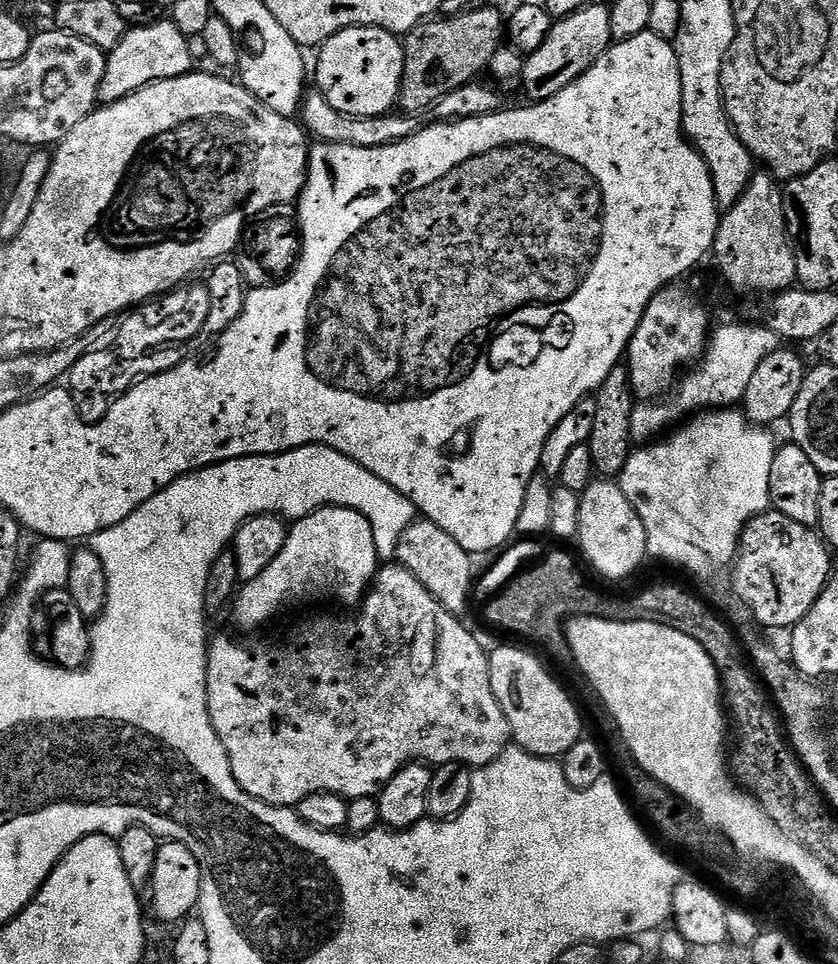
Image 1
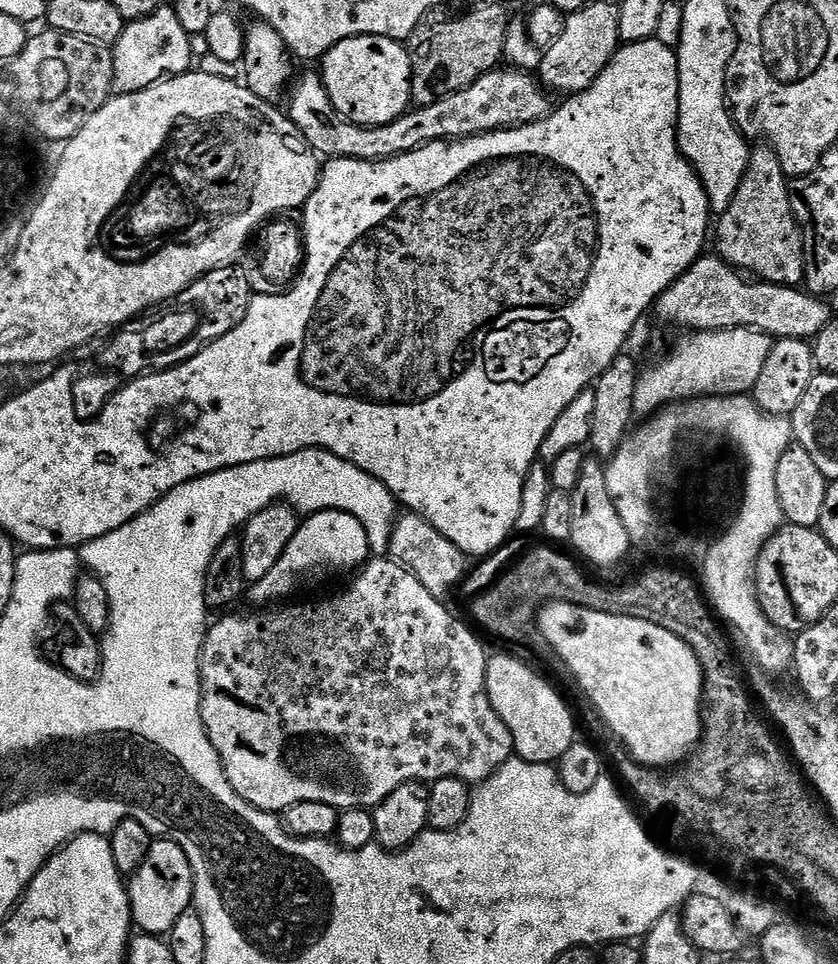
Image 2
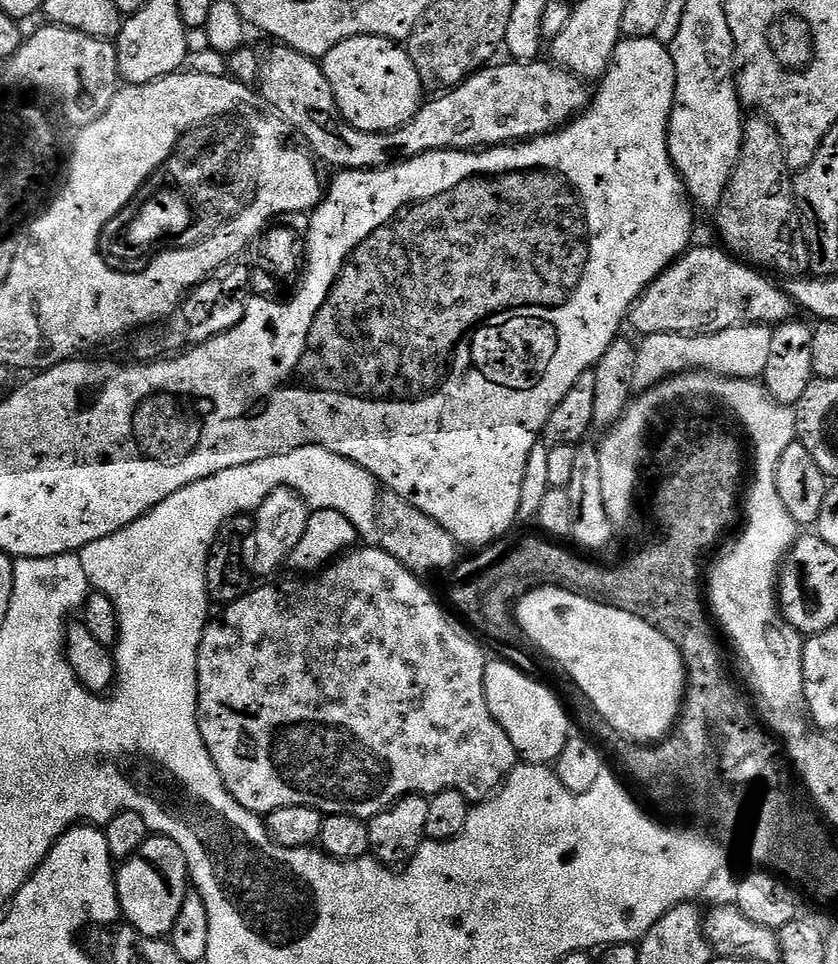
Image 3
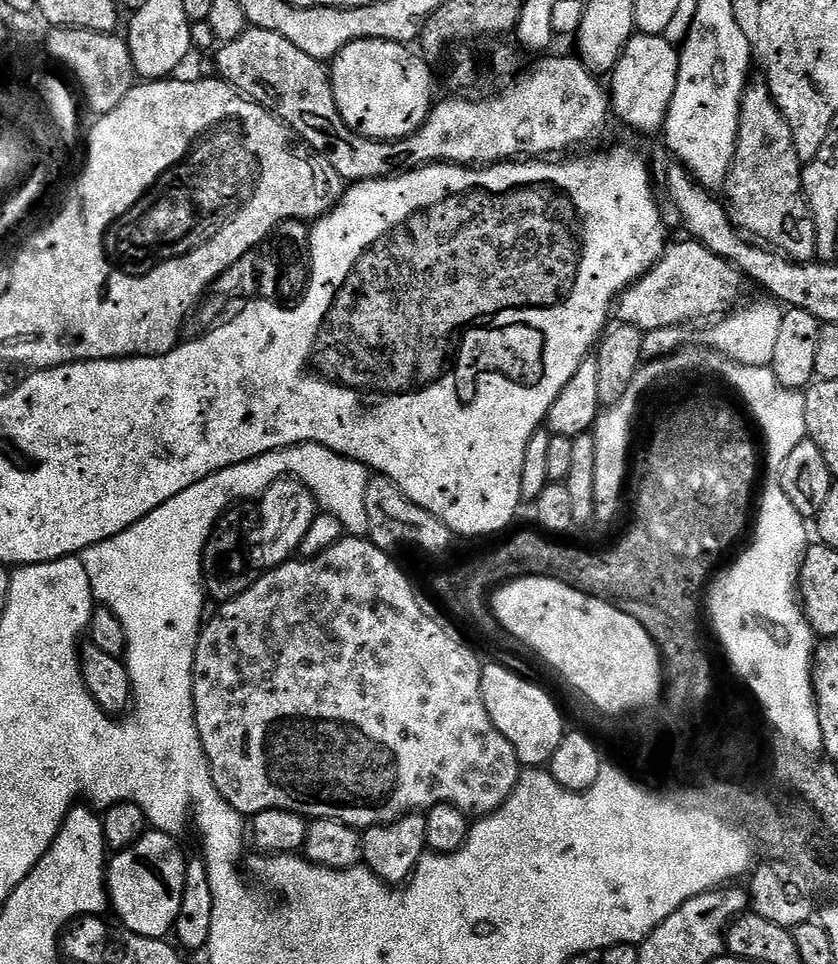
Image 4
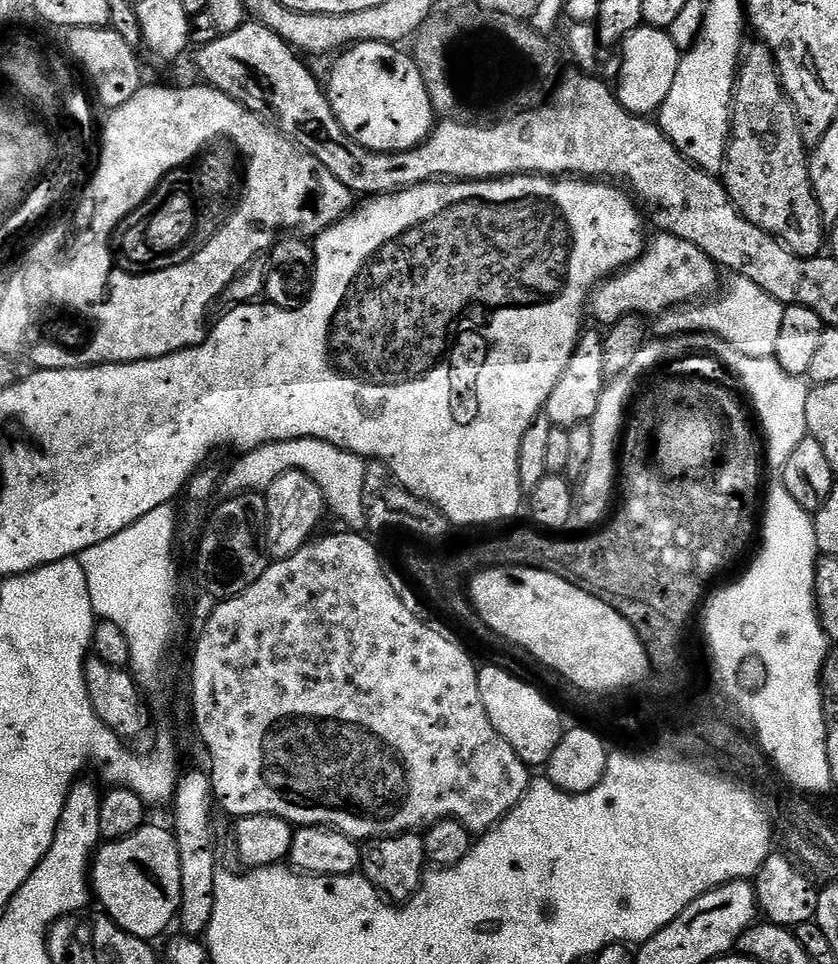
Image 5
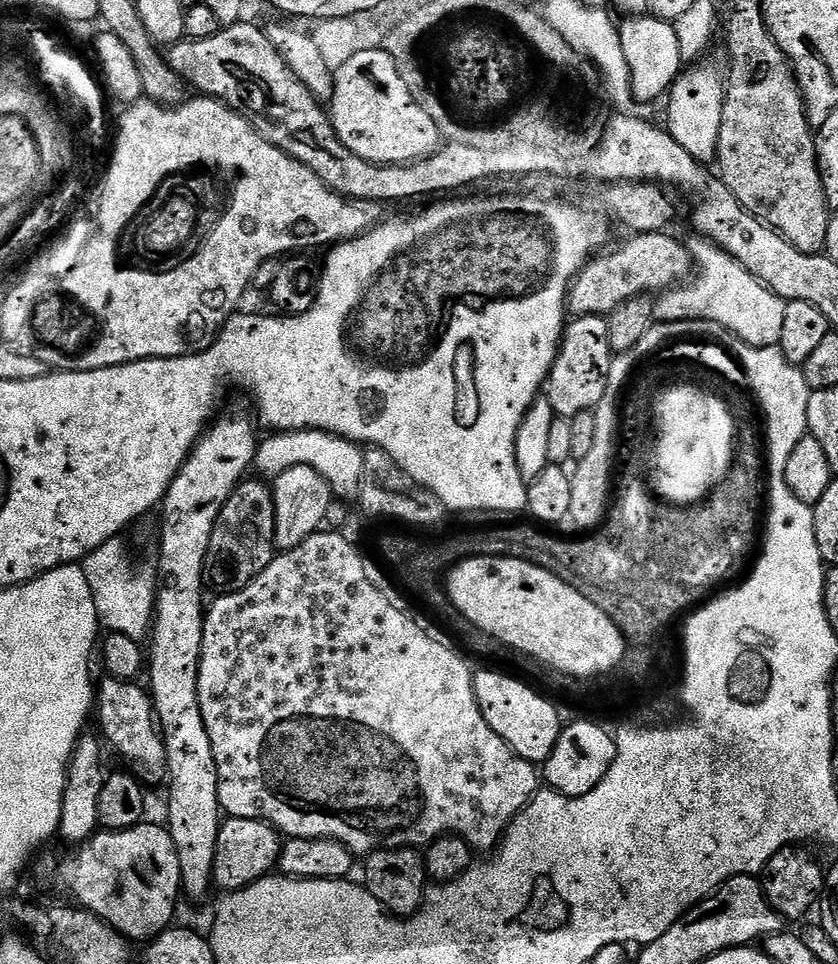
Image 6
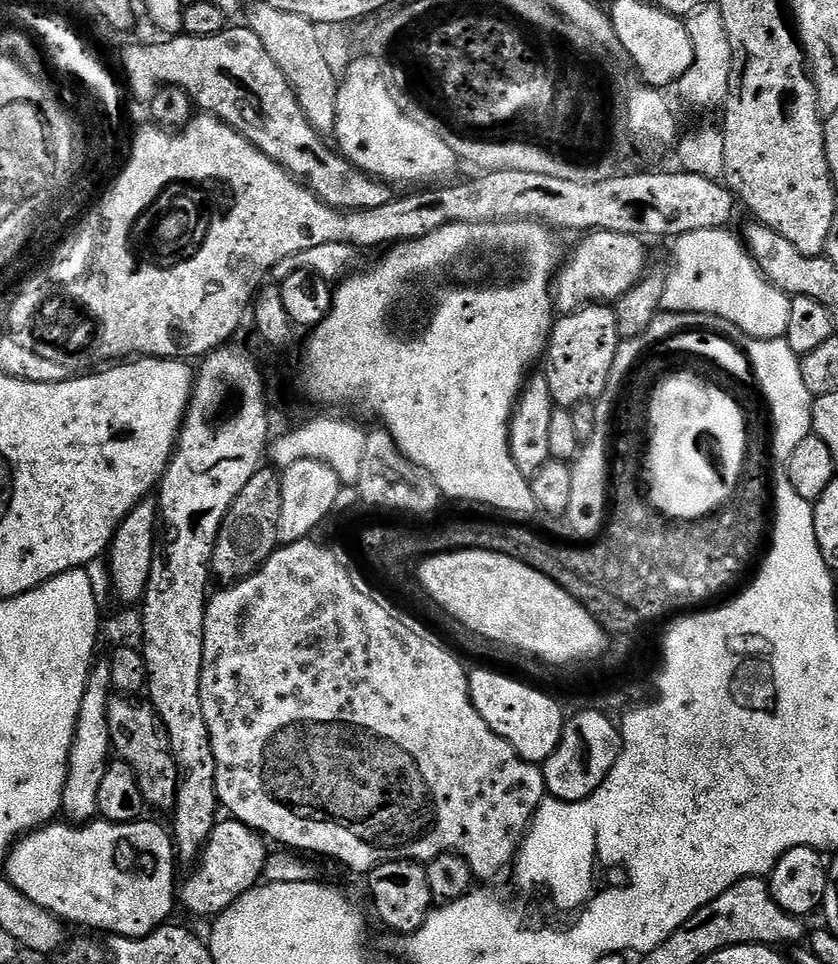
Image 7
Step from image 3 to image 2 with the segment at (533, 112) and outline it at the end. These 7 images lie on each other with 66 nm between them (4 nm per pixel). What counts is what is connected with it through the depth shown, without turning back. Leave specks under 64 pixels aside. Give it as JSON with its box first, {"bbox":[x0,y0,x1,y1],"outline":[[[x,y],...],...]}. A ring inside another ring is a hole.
{"bbox":[286,71,549,160],"outline":[[[319,71],[308,72],[305,76],[295,77],[286,112],[296,123],[298,130],[302,130],[309,148],[314,149],[321,157],[389,160],[391,156],[413,152],[423,144],[432,144],[436,140],[464,140],[468,136],[479,136],[481,132],[495,132],[498,128],[532,124],[548,115],[549,93],[533,73],[500,71],[490,71],[466,86],[466,90],[443,96],[438,102],[413,107],[403,112],[393,124],[373,128],[361,128],[338,114],[334,102],[330,102],[323,75]]]}

